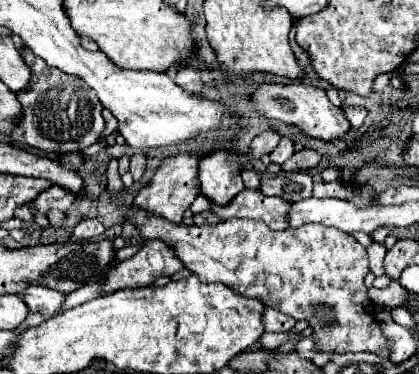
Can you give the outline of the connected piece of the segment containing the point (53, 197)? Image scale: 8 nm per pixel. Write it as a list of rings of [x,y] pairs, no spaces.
[[[53,185],[49,187],[47,191],[43,191],[41,195],[37,195],[37,199],[31,203],[37,211],[41,211],[43,215],[49,211],[49,209],[59,209],[63,213],[67,213],[73,203],[75,203],[77,195],[71,195],[71,191],[63,191],[61,187]]]

